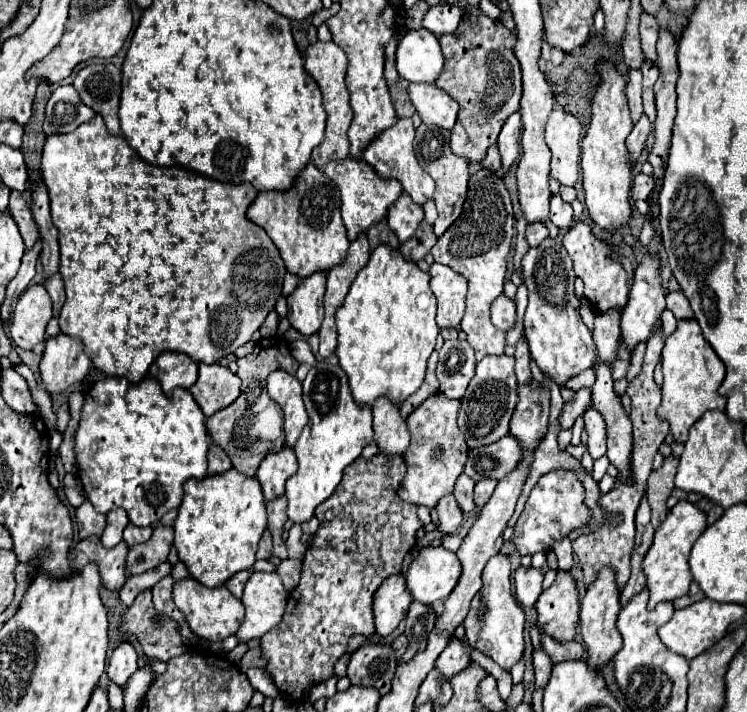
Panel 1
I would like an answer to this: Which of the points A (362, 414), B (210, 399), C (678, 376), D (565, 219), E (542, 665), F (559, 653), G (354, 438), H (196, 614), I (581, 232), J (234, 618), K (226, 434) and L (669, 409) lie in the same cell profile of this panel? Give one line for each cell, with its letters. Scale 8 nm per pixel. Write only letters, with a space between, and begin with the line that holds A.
A G
B
C L
D
E
F
H J
I
K

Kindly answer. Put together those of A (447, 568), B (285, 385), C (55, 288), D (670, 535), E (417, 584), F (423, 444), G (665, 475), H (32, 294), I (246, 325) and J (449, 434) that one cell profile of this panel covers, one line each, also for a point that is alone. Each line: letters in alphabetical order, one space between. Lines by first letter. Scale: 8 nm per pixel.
A E
B
C
D
F J
G
H
I

